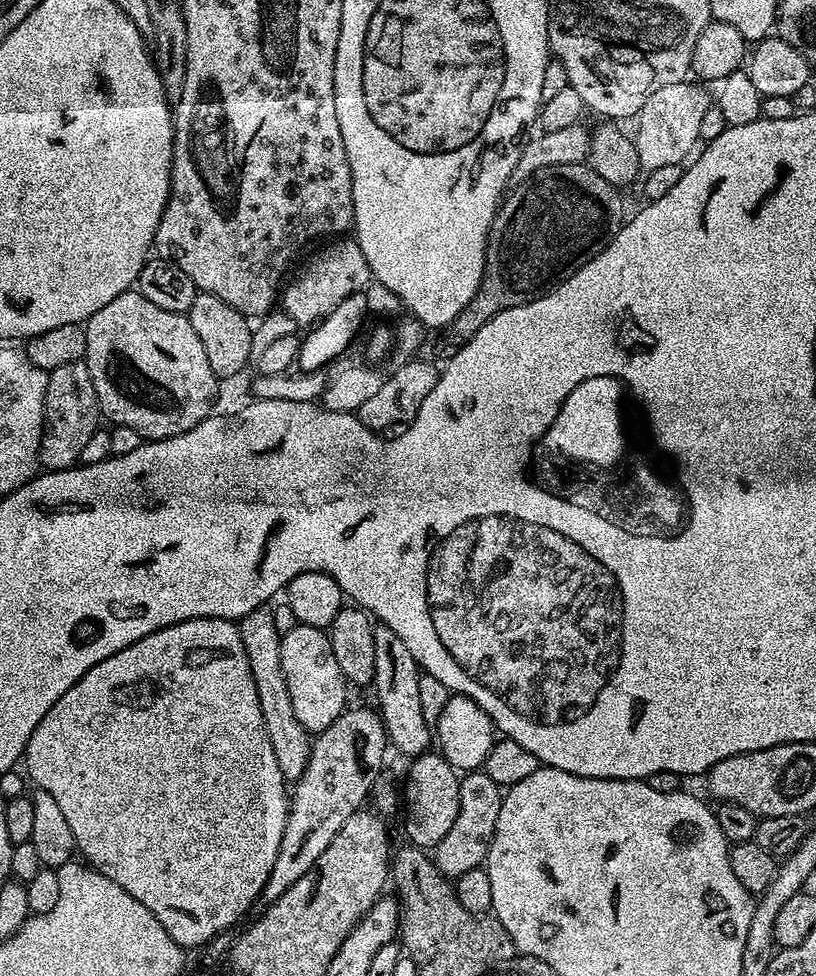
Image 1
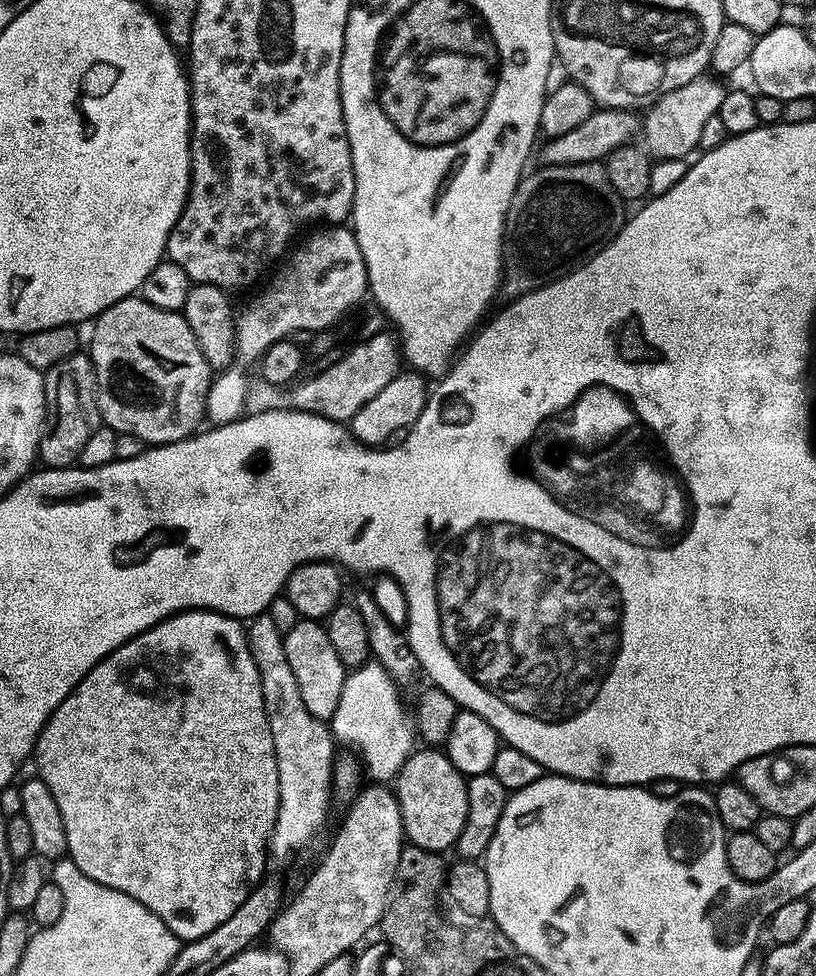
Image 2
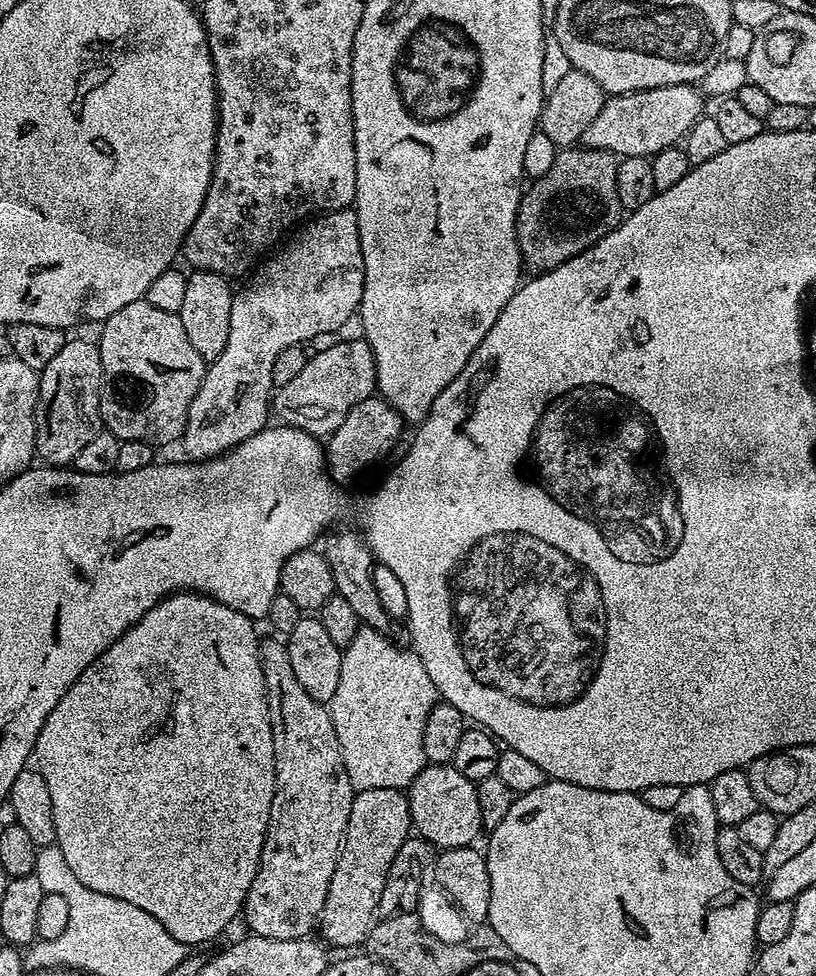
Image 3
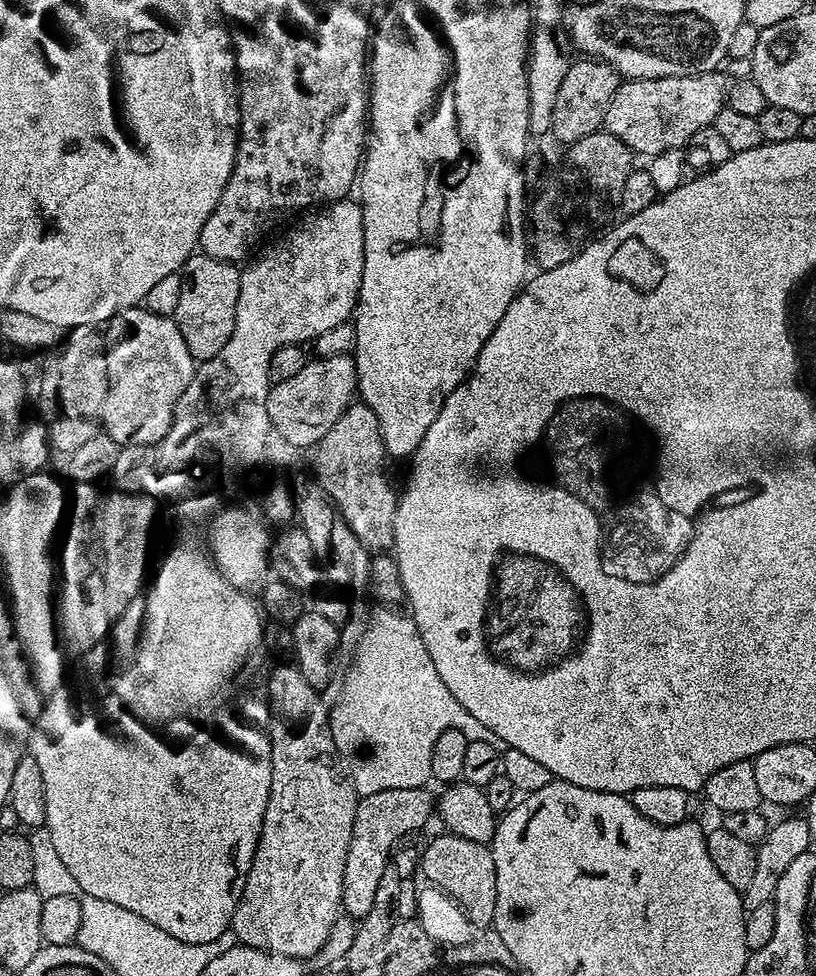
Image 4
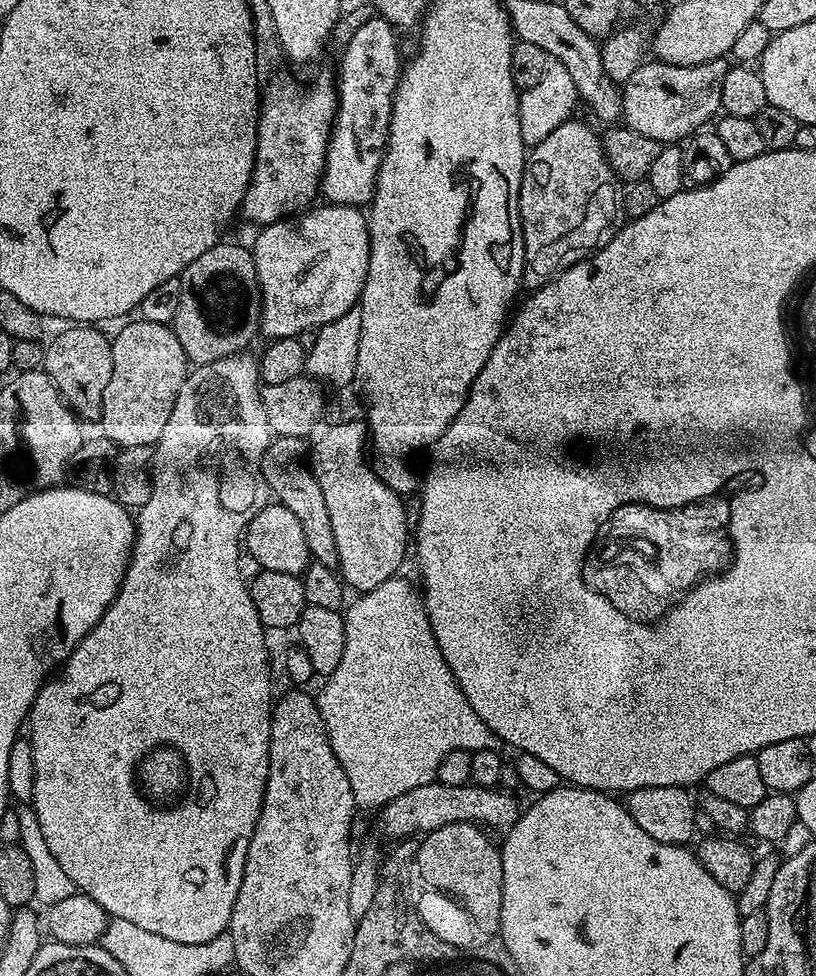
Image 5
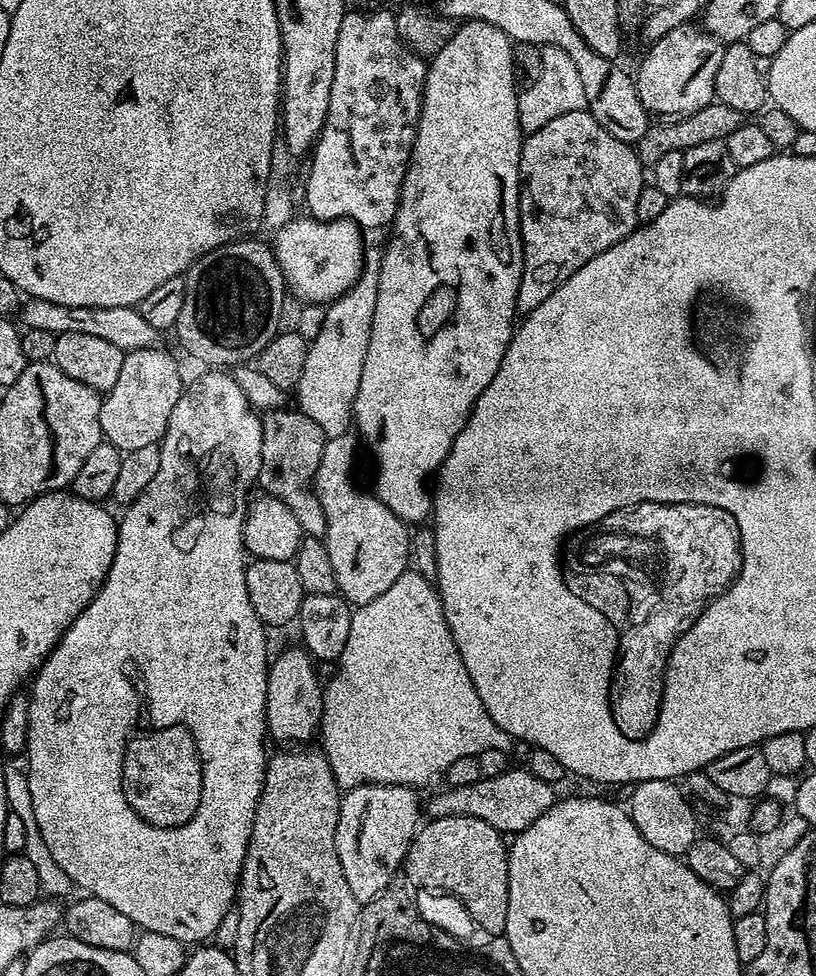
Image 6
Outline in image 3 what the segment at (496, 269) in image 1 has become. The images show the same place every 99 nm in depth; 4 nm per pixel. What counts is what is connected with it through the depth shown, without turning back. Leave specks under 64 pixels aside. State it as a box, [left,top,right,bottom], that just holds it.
[516,146,622,274]

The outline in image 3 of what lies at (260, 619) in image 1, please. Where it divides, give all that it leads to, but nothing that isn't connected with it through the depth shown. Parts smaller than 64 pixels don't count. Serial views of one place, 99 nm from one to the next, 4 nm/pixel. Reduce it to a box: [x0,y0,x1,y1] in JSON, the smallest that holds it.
[242,639,354,940]

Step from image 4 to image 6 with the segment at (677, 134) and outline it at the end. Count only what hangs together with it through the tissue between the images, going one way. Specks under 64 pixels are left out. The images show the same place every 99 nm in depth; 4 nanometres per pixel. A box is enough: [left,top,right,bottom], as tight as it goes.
[634,22,725,118]

